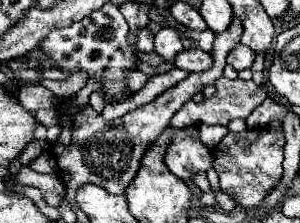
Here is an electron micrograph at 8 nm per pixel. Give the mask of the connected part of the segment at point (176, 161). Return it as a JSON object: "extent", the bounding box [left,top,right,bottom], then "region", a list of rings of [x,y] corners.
{"extent":[165,130,213,182],"region":[[[175,130],[165,152],[165,164],[175,176],[191,182],[193,174],[213,168],[213,150],[209,150],[197,136],[185,130]]]}

